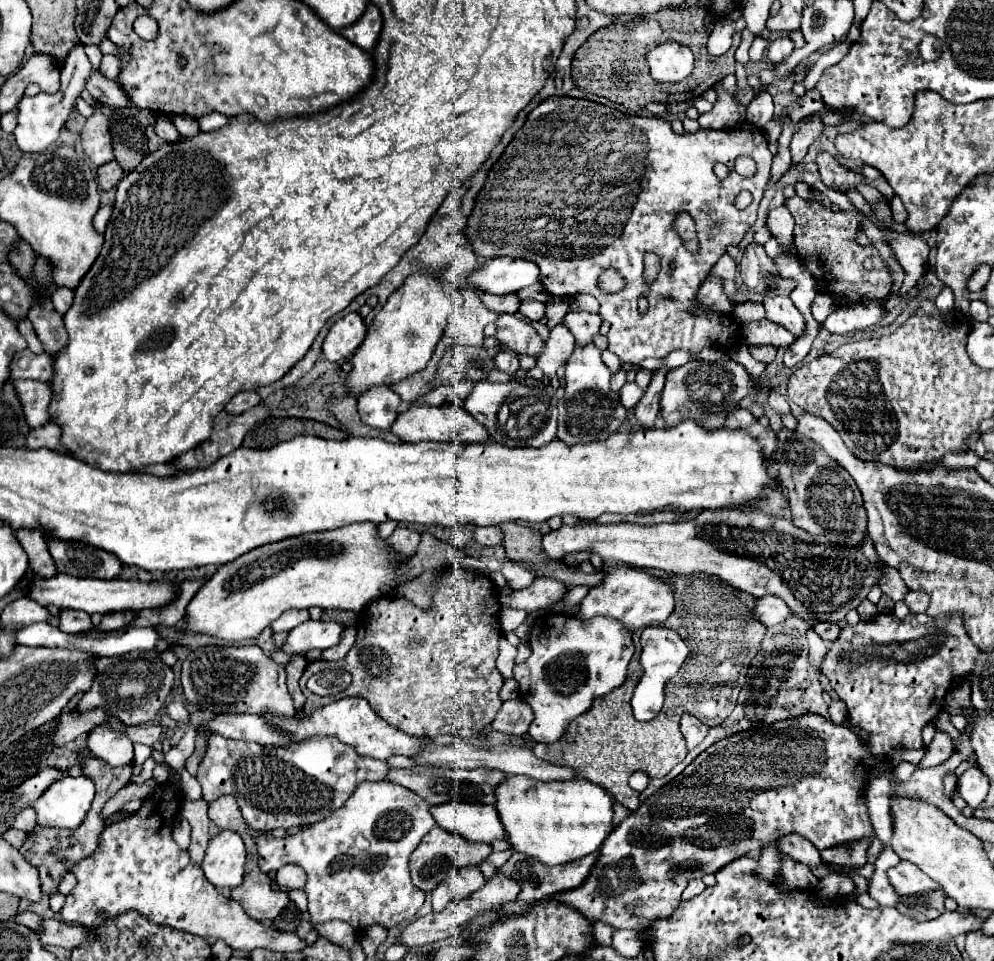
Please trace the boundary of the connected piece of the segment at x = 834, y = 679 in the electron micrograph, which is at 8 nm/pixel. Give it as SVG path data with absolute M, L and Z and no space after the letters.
M888 612L880 614L872 622L858 622L856 626L846 626L840 638L832 642L820 672L830 680L830 686L846 704L850 726L866 734L868 750L876 758L880 758L890 754L890 750L894 748L924 748L922 728L938 716L952 682L968 674L968 670L972 668L972 658L976 658L976 654L978 646L968 638L964 618L960 618L960 614L908 614L906 620L898 620L892 612Z

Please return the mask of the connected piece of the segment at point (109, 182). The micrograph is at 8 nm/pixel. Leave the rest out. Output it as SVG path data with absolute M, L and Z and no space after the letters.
M112 160L112 162L108 162L108 164L102 164L102 166L98 168L98 184L100 184L104 190L112 190L112 188L120 182L122 176L124 176L124 170L118 166L116 160Z

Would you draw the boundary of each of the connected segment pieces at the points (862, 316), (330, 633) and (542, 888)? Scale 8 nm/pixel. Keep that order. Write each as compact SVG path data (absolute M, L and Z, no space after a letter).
M874 302L840 306L826 320L824 328L832 334L846 334L850 330L866 330L884 318L884 308Z
M308 620L288 632L288 638L280 646L280 650L286 654L306 654L312 648L326 650L326 648L336 646L340 642L344 628L346 626L342 626L338 622Z
M598 850L596 854L588 854L588 858L580 858L580 862L568 862L568 866L544 866L540 860L536 858L528 858L524 854L512 854L510 860L502 866L502 870L510 876L510 878L516 878L522 886L522 892L518 894L518 900L522 904L530 904L532 900L542 900L546 896L552 896L552 894L558 894L558 892L568 892L568 890L574 890L578 886L582 886L582 882L588 878L590 870L594 868L592 864L596 864L596 858L598 858Z

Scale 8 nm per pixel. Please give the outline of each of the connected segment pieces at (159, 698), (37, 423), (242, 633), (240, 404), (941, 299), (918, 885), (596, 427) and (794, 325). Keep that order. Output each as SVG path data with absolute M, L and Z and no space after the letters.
M160 640L152 650L132 650L128 654L100 658L96 680L92 688L80 698L80 708L90 710L100 706L116 714L116 718L120 718L126 726L138 726L154 720L160 714L160 708L164 706L174 682L172 668L160 658L160 652L164 650L168 650L168 644Z
M16 380L16 392L20 394L26 422L30 428L40 428L52 420L48 406L52 400L52 388L40 380Z
M364 522L364 524L356 524L356 526L346 526L344 530L328 530L324 534L302 534L302 536L294 536L294 538L286 538L286 540L280 540L280 542L274 542L274 544L268 544L268 546L260 546L256 550L250 550L248 554L228 562L228 566L222 566L200 590L198 594L192 598L192 602L188 604L188 610L186 610L186 618L184 618L184 630L188 634L210 634L210 636L216 636L216 638L222 638L222 640L228 640L228 642L238 642L238 640L244 640L244 638L256 638L266 626L270 626L272 620L276 620L280 614L284 614L286 610L292 610L292 608L312 608L312 606L320 606L324 610L332 610L332 608L342 608L342 610L354 610L354 612L362 612L364 606L368 606L370 602L374 602L376 598L382 596L382 588L386 584L394 584L402 566L406 562L400 562L398 566L392 564L392 558L394 558L394 552L384 544L382 538L378 538L378 532L376 532L376 526L372 526L370 522Z
M244 390L244 392L236 394L236 396L228 402L226 410L228 410L230 414L240 414L240 412L256 406L258 402L260 402L260 396L258 396L256 390Z
M944 286L942 292L938 294L938 298L936 298L936 306L938 306L942 312L948 312L948 310L954 308L954 294L952 294L952 290L950 290L948 286Z
M900 862L898 866L888 870L888 878L896 894L916 894L924 890L940 890L940 884L932 878L928 878L918 866L912 866L912 862Z
M592 342L574 348L566 362L564 380L564 398L558 402L558 440L566 444L604 440L622 426L626 420L626 408L622 406L618 392L610 390L610 370Z
M774 296L774 298L762 298L764 308L766 308L766 318L784 326L790 330L796 338L800 338L806 330L804 316L796 306L792 306L792 300L788 296Z

